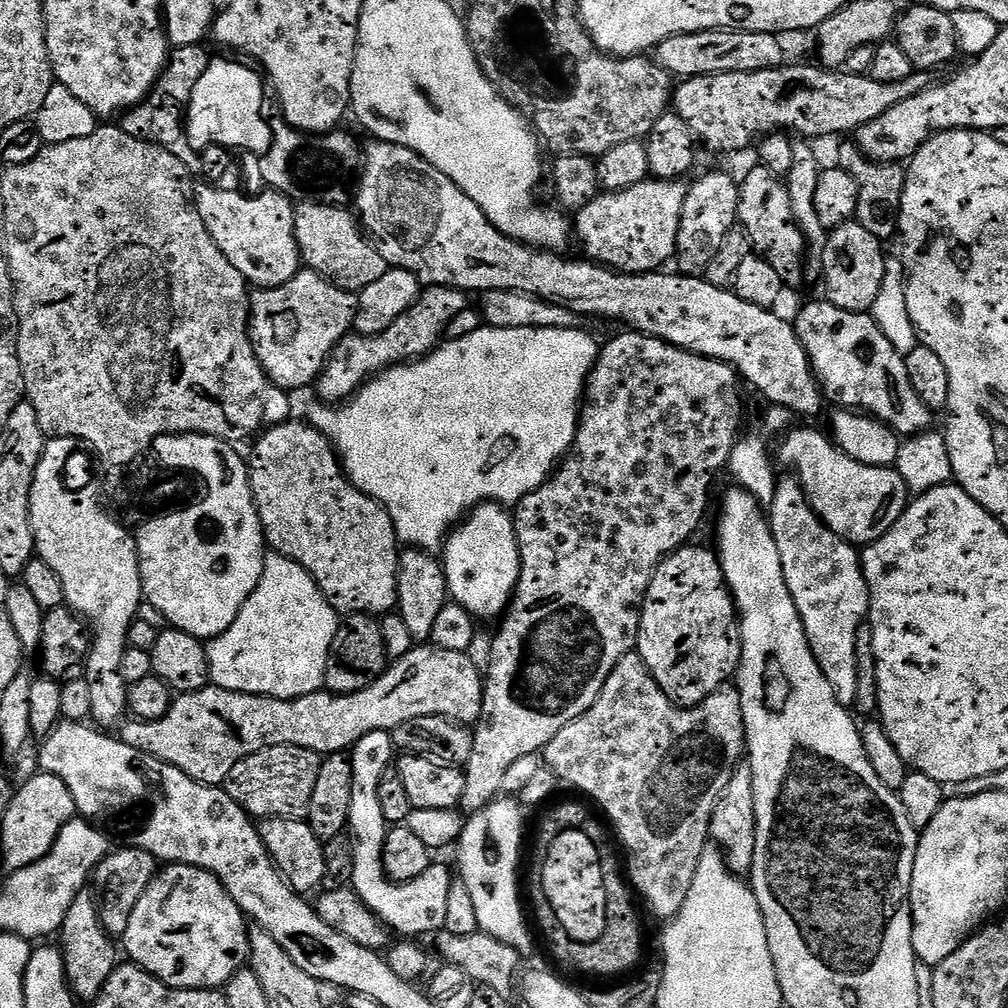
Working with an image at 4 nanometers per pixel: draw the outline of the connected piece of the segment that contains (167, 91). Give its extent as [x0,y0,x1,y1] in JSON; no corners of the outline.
[118,44,214,146]

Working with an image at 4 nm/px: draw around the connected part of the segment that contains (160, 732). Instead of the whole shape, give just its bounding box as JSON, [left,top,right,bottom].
[118,646,485,786]

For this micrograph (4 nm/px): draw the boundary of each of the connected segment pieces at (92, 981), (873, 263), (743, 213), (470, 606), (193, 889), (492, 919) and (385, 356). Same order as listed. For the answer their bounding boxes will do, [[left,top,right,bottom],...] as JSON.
[[58,891,118,1002],[822,222,885,313],[738,166,806,289],[443,502,520,621],[122,864,249,990],[458,798,532,954],[314,286,470,405]]

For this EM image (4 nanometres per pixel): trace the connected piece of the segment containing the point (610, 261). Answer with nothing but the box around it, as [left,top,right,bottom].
[574,178,688,272]

